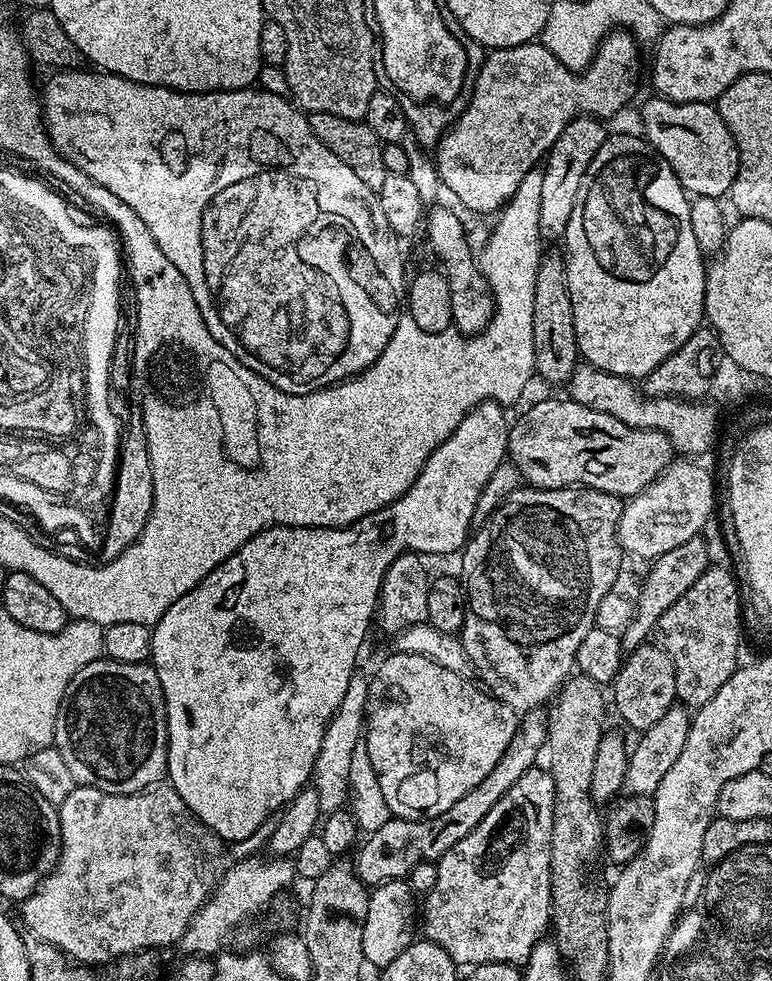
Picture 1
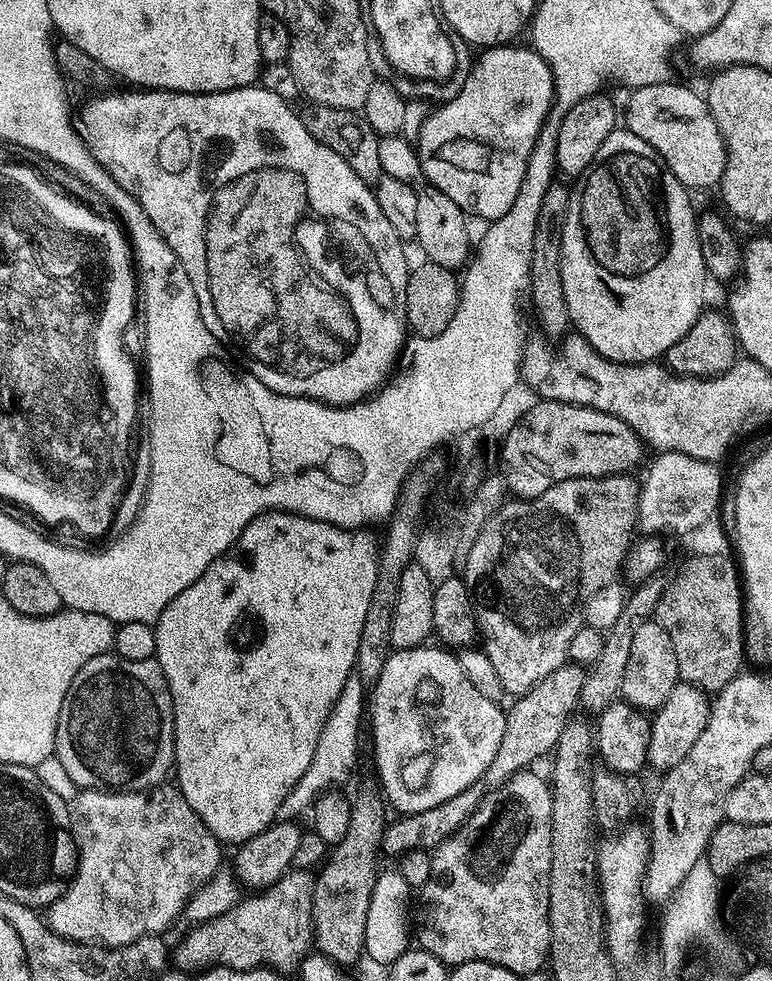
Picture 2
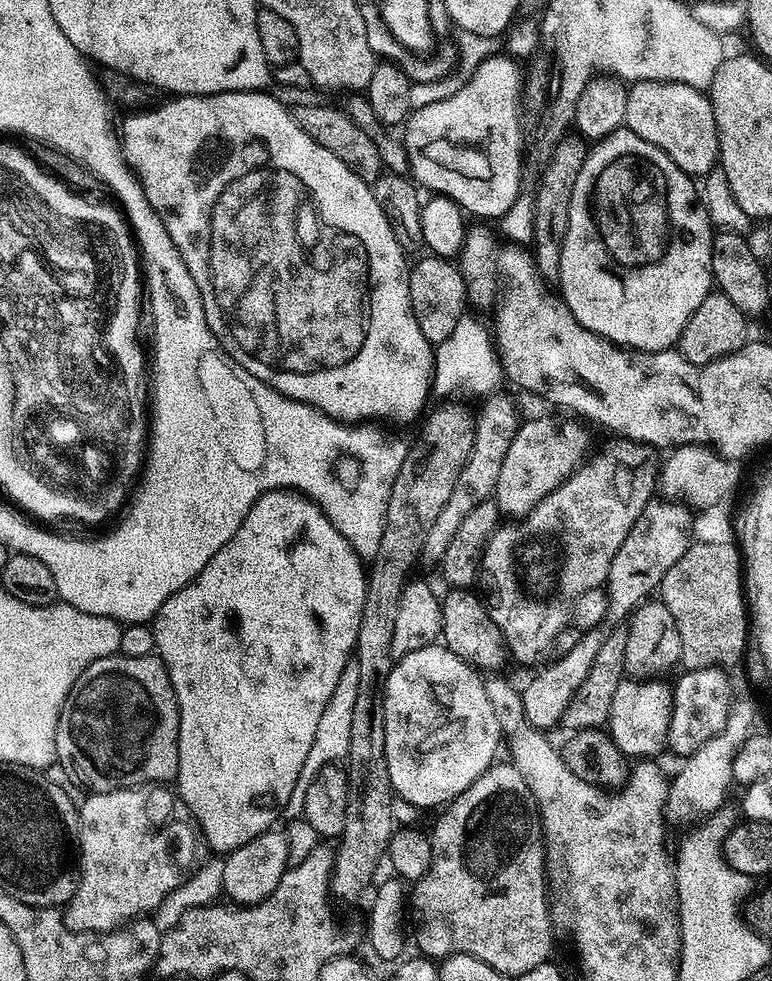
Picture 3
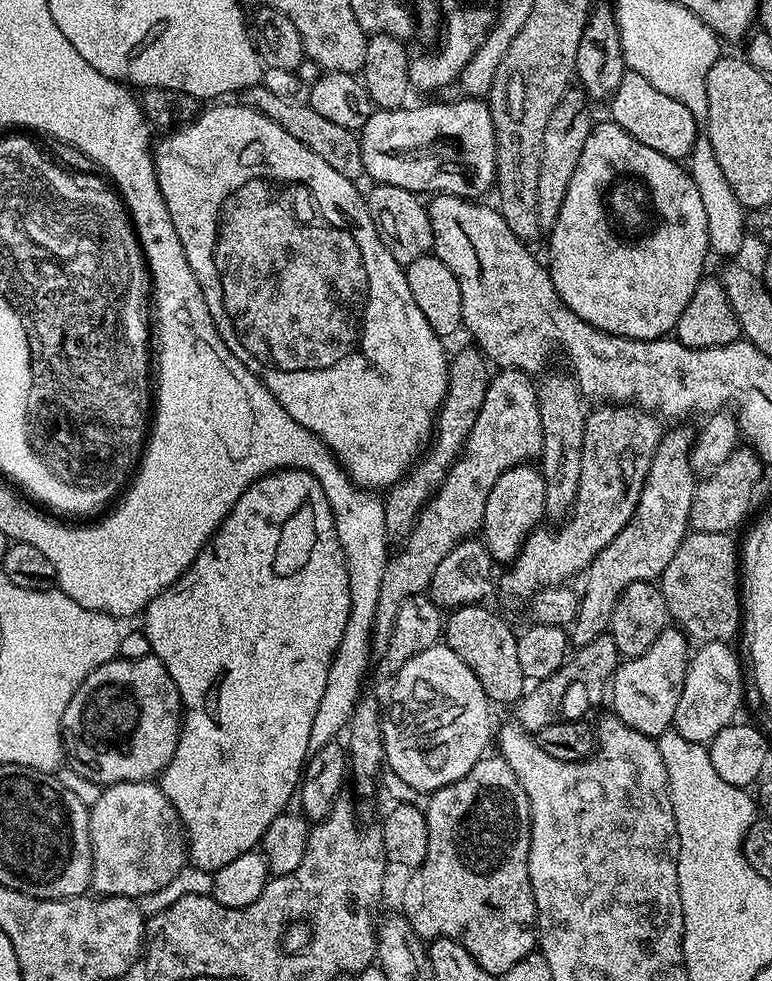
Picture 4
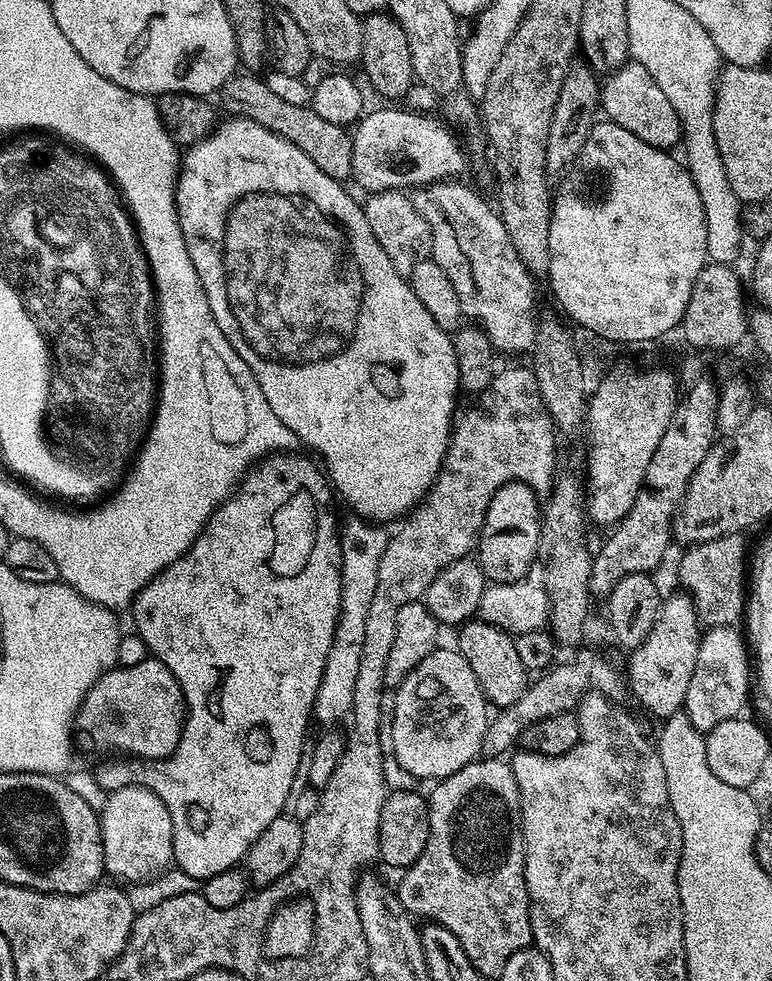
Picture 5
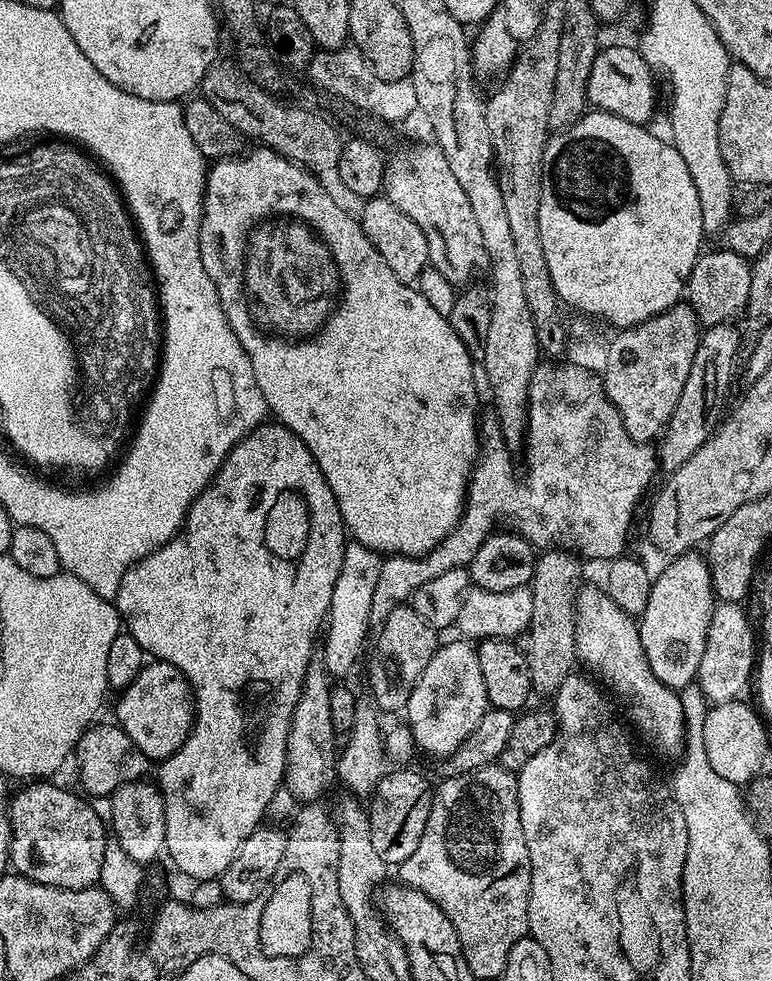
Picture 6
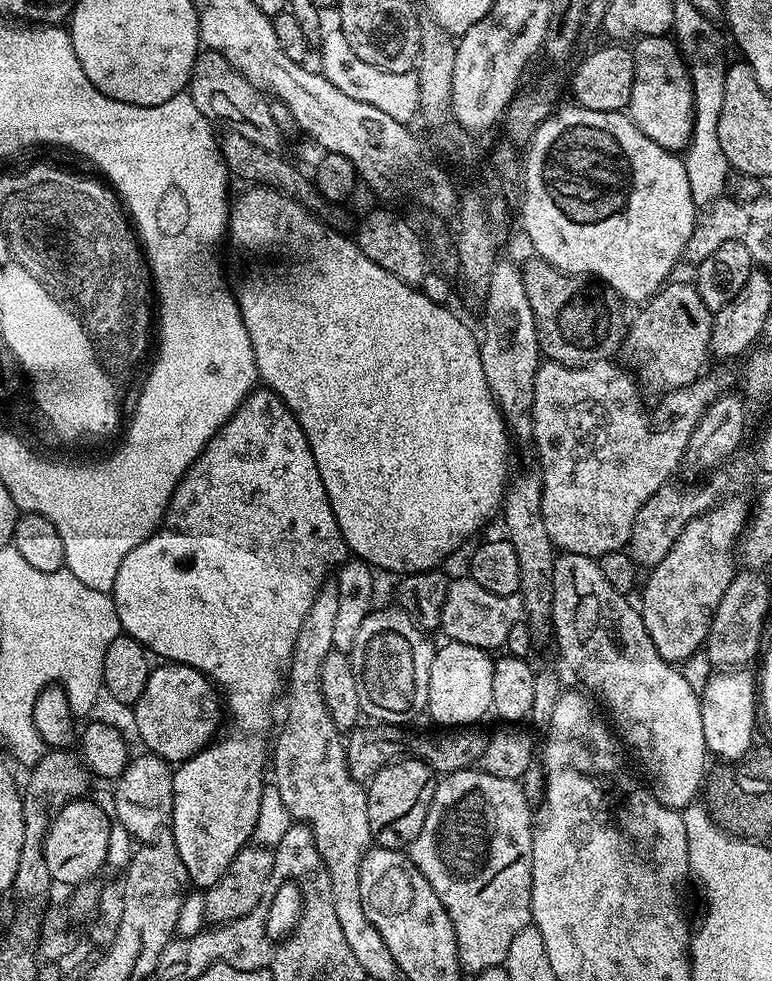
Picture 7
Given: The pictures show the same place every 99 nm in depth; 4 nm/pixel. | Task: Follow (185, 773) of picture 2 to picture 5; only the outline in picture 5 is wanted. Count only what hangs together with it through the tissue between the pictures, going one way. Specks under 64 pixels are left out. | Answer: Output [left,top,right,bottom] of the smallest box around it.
[94,450,342,882]

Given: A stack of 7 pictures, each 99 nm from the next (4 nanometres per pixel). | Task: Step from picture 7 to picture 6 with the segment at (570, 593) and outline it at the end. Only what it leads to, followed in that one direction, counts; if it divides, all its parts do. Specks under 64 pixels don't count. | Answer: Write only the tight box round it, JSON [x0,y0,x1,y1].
[576,586,684,757]

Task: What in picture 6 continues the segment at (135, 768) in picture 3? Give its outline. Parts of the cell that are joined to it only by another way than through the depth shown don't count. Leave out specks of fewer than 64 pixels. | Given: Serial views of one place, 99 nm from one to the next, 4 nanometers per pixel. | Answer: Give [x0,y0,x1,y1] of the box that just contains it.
[115,659,196,762]

